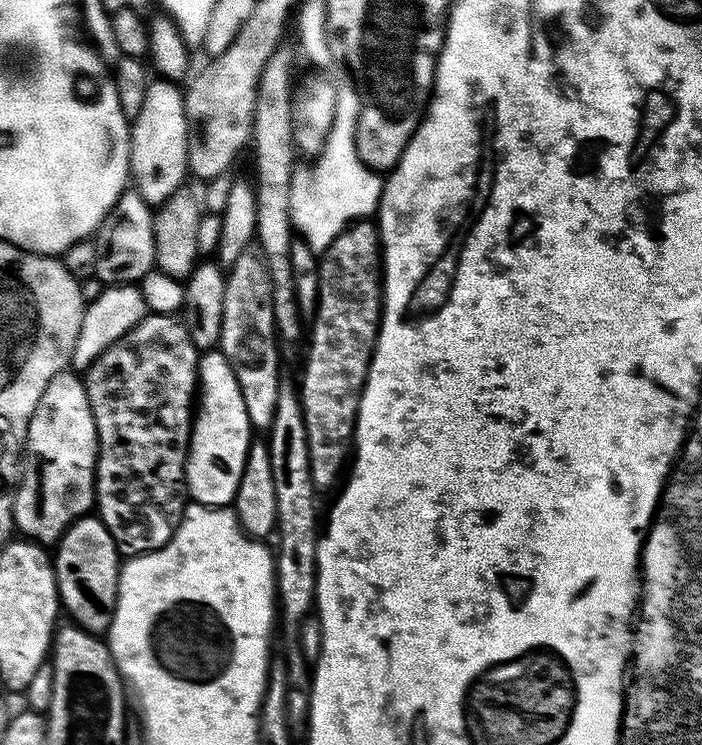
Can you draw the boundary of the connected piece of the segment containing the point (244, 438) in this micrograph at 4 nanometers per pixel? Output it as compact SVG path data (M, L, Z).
M212 350L198 360L198 411L194 416L184 465L186 492L195 503L222 508L231 505L244 473L254 425L248 416L236 374L223 351Z

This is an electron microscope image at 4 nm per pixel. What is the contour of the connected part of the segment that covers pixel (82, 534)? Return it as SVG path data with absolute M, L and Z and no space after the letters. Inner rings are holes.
M85 514L64 531L55 545L54 571L56 574L56 590L59 603L73 616L79 627L85 628L93 634L107 633L112 627L112 614L116 611L116 593L120 591L120 570L122 567L122 553L116 547L110 530L100 521L99 515Z

